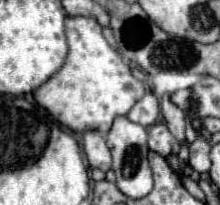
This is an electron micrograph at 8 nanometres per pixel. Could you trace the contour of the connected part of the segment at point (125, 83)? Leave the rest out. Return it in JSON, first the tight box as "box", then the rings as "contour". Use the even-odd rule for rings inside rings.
{"box":[35,16,147,134],"contour":[[[67,16],[65,28],[69,40],[67,60],[59,72],[35,90],[35,102],[73,132],[99,130],[107,134],[113,118],[125,116],[147,88],[131,74],[131,66],[107,44],[97,20]]]}

